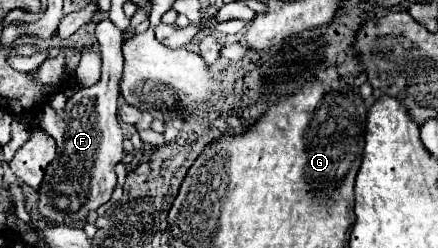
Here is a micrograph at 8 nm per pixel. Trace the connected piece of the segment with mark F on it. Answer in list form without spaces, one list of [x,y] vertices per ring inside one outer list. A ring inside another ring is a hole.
[[[101,21],[95,29],[103,71],[101,81],[93,87],[83,87],[77,91],[61,113],[57,113],[49,103],[43,103],[37,117],[39,127],[51,135],[57,143],[57,155],[45,171],[45,179],[39,189],[39,213],[51,219],[53,223],[73,223],[85,221],[87,213],[99,209],[111,199],[111,193],[117,185],[115,165],[123,161],[123,131],[117,121],[117,99],[119,99],[119,79],[123,69],[121,43],[123,33],[109,21]]]

